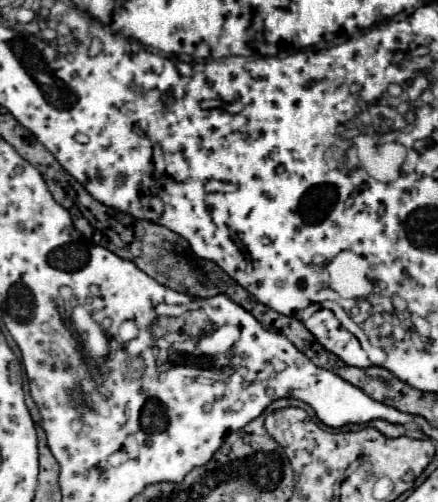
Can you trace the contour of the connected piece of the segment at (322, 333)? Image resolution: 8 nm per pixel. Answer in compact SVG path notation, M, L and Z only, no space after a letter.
M319 310L311 318L307 318L303 324L309 328L311 334L315 334L315 338L329 352L339 356L345 364L359 368L372 365L365 350L361 348L359 340L355 336L349 336L349 332L345 332L345 328L341 326L341 322L335 318L333 312Z

